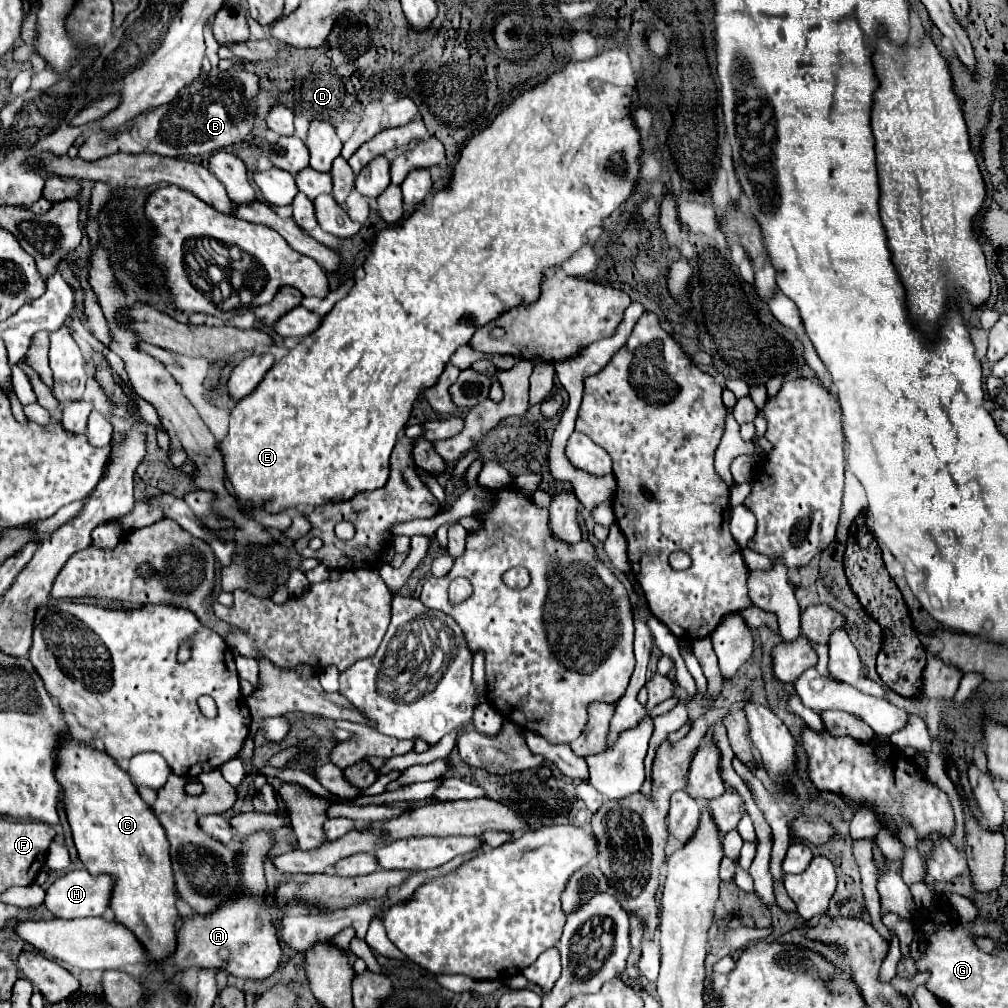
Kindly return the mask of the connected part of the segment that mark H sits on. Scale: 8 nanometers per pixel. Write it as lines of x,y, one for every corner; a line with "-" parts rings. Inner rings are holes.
72,870
46,888
44,906
54,918
102,916
112,890
110,876
90,876
88,870

